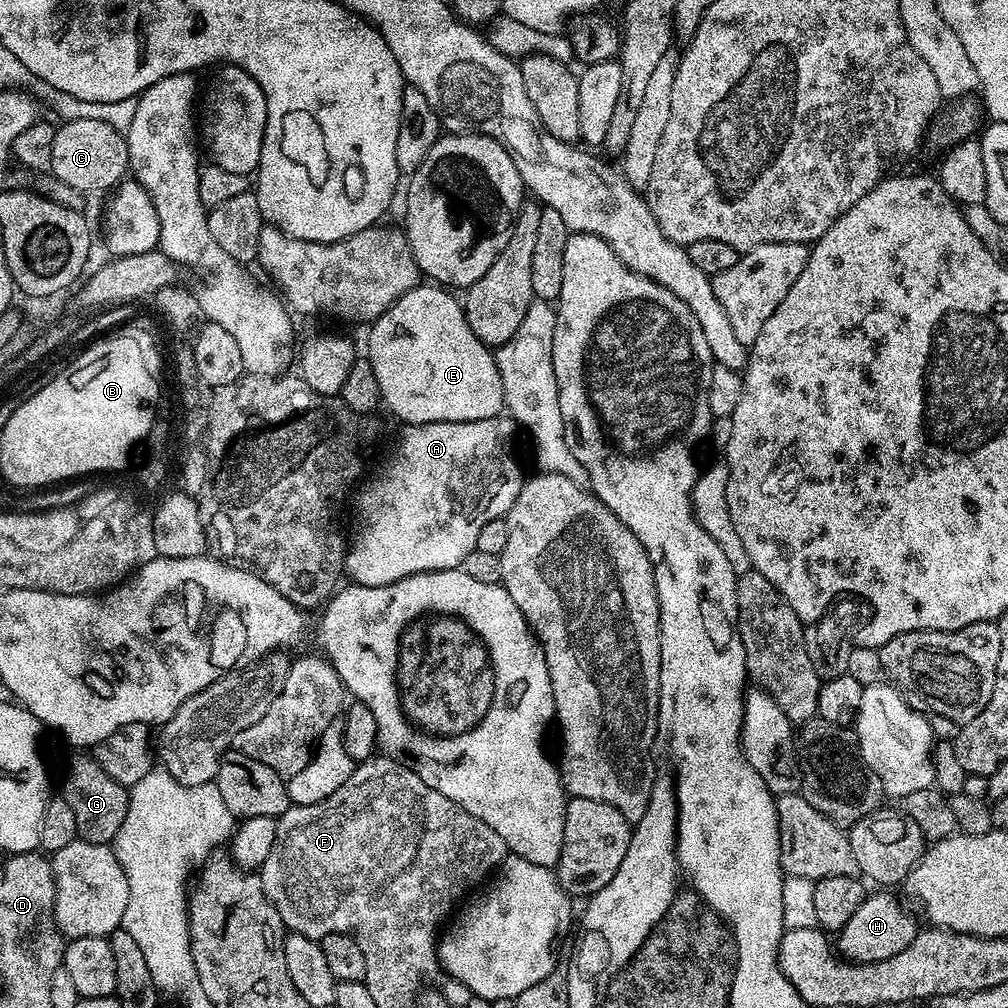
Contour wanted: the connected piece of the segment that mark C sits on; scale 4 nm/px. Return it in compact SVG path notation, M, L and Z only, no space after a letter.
M70 120L61 123L54 134L51 175L81 194L108 194L129 175L128 142L125 133L106 126L106 122Z

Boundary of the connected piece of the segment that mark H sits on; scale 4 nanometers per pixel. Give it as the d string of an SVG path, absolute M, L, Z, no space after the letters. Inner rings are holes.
M876 890L873 894L865 895L862 906L858 906L858 910L854 910L854 918L850 918L850 922L846 922L844 929L839 932L838 940L840 940L840 948L838 944L838 952L843 959L857 964L869 964L870 962L882 962L882 958L894 958L894 954L906 950L906 946L910 946L910 942L914 942L918 925L916 920L891 896L891 891Z

